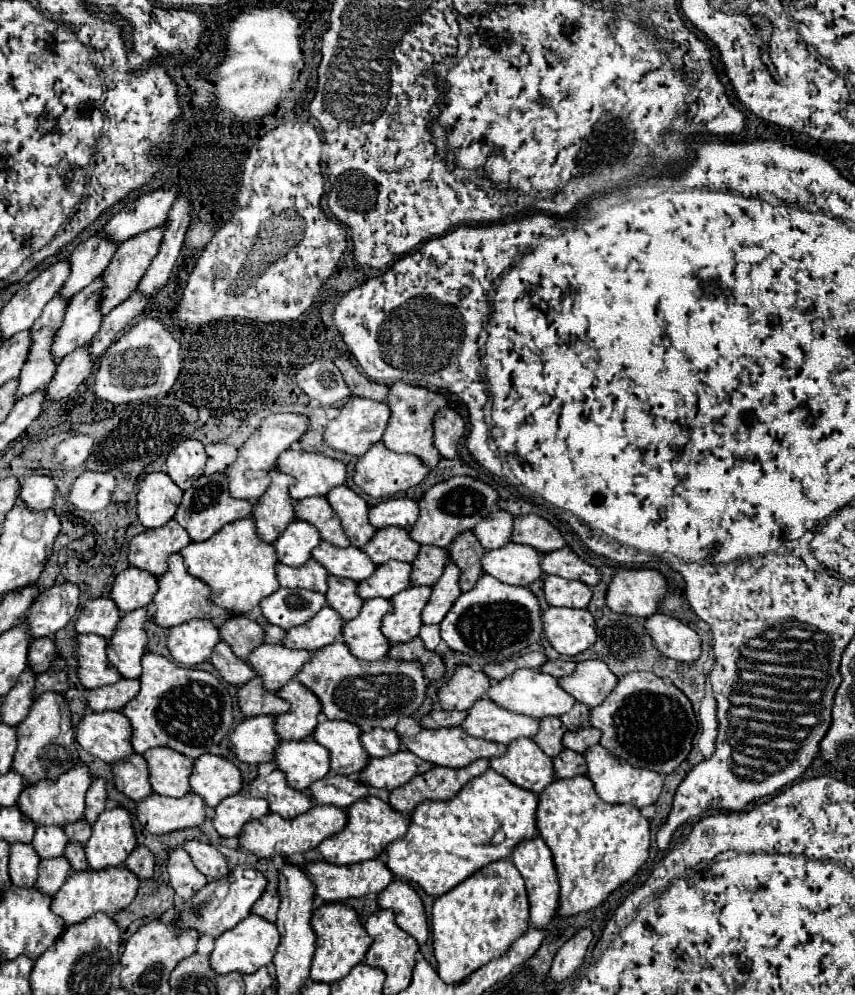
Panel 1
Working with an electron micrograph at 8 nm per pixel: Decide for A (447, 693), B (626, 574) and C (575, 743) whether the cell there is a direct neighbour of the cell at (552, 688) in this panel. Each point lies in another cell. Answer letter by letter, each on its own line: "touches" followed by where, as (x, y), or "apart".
A: touches (488, 688)
B: apart
C: apart

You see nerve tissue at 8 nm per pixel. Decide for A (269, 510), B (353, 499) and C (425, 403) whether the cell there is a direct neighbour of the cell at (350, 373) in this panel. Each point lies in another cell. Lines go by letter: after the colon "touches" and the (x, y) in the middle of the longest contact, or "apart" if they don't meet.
A: apart
B: apart
C: touches (387, 392)

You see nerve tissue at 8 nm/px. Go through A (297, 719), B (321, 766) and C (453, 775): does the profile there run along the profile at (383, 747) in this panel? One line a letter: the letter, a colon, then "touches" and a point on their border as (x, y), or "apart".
A: apart
B: apart
C: apart

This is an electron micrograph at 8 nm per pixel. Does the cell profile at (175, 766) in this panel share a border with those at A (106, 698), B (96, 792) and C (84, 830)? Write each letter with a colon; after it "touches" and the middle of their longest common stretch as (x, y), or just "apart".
A: apart
B: apart
C: apart

